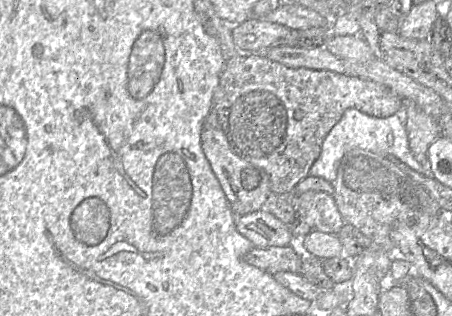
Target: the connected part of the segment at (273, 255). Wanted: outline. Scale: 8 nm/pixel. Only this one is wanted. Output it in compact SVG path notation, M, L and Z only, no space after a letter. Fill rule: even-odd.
M289 245L252 248L243 260L271 274L278 271L299 274L302 266L301 258Z

